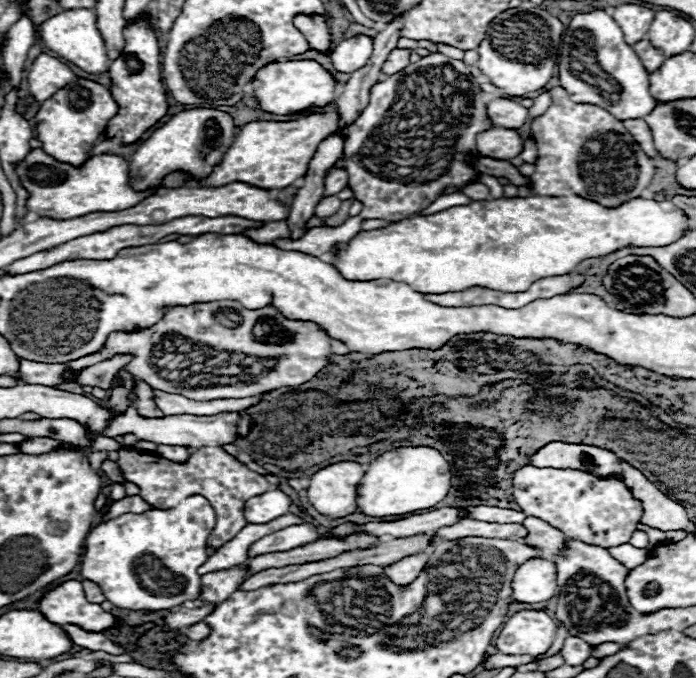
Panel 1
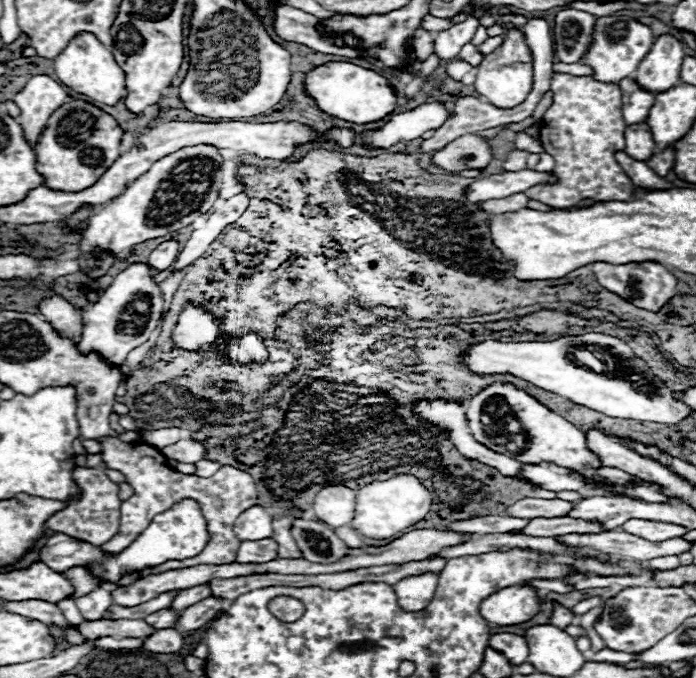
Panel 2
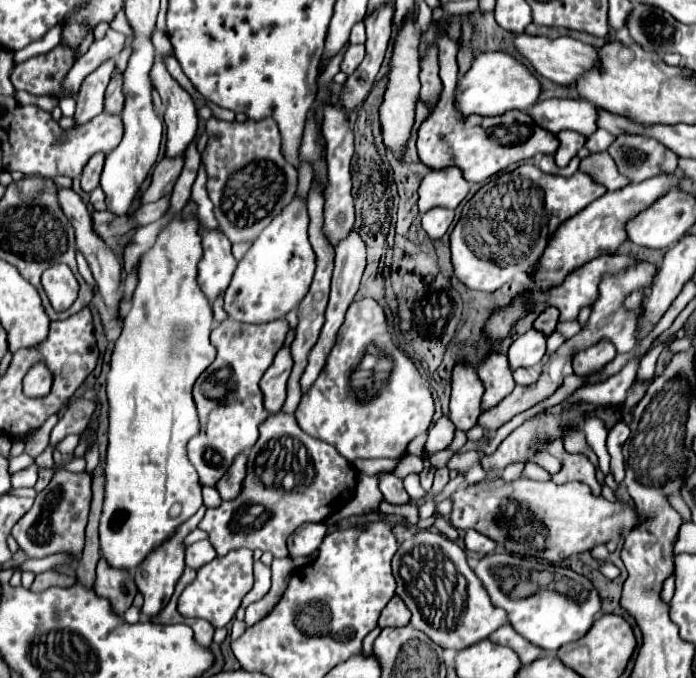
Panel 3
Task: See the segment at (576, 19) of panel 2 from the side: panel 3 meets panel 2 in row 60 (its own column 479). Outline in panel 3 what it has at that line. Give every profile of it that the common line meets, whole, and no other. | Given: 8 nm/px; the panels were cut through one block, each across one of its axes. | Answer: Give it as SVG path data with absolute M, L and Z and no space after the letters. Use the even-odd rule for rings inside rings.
M504 552L480 558L474 572L488 590L494 606L506 612L510 626L546 652L556 652L560 646L582 638L600 612L600 596L592 582L564 566Z

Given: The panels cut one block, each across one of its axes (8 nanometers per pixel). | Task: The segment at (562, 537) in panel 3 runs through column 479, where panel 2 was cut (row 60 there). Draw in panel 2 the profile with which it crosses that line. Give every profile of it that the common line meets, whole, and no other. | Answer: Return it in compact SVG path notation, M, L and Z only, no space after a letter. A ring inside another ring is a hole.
M514 28L504 34L504 44L492 54L484 56L478 66L474 88L486 102L494 104L496 108L514 108L526 100L528 92L532 90L532 54L520 30Z

